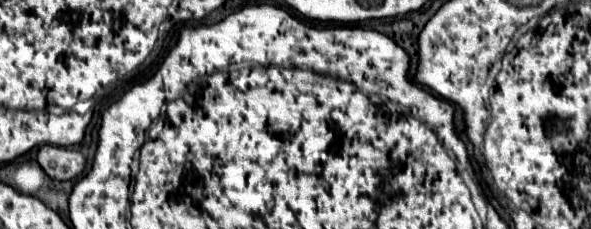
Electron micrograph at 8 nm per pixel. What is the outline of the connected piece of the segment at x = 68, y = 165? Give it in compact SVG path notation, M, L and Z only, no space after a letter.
M41 146L37 162L53 180L73 180L85 168L85 158L79 152L57 146Z

